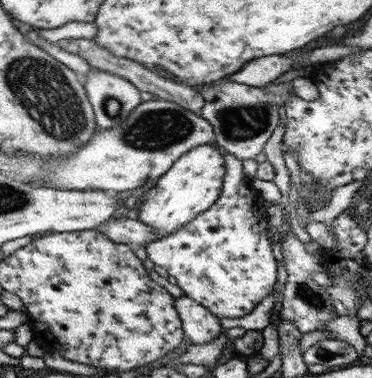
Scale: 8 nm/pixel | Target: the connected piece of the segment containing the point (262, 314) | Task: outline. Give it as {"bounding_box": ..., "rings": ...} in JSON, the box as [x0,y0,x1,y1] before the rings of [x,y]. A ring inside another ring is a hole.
{"bounding_box":[221,281,283,331],"rings":[[[276,281],[271,294],[265,296],[249,314],[245,314],[245,316],[241,316],[241,318],[221,318],[221,326],[225,329],[241,327],[246,330],[262,331],[271,322],[271,311],[275,306],[276,298],[283,297],[283,295],[280,294],[281,291],[282,286]]]}

